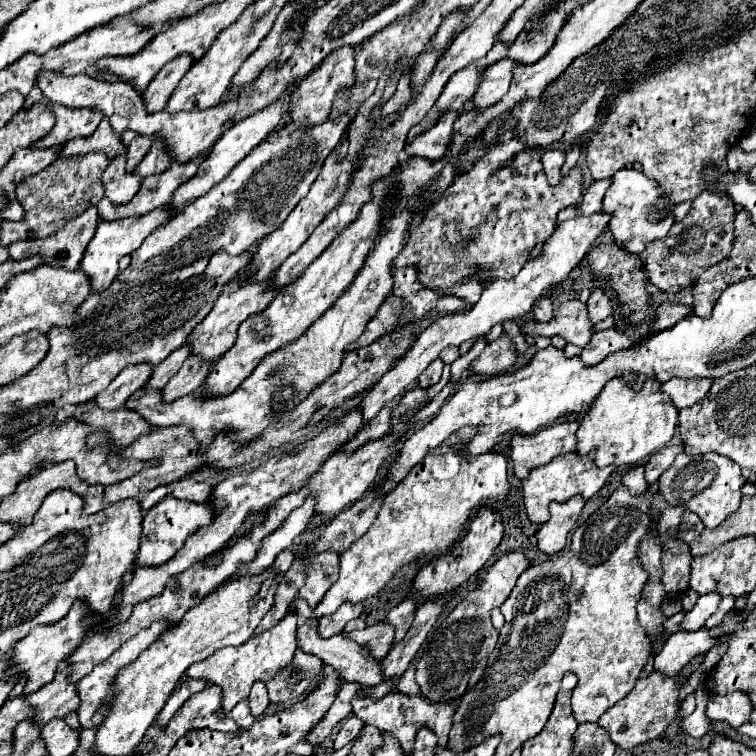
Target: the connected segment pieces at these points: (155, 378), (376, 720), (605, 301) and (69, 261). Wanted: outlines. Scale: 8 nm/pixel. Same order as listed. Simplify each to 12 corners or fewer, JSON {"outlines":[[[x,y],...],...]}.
{"outlines":[[[190,346],[178,348],[156,364],[146,388],[164,388],[190,356]],[[392,692],[354,698],[354,716],[412,754],[422,726],[448,736],[456,702]],[[596,288],[588,298],[588,316],[608,318],[612,308],[608,292]],[[98,208],[66,222],[46,240],[18,240],[9,255],[42,254],[76,270],[94,238]]]}

